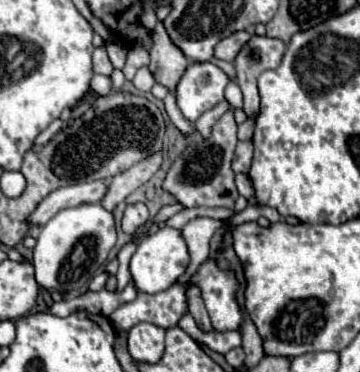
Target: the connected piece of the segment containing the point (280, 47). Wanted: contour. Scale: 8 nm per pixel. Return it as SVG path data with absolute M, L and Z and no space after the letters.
M251 35L249 43L237 53L235 57L235 69L237 69L237 83L243 91L245 107L243 111L255 119L259 111L259 89L257 79L263 71L273 69L281 63L281 57L285 53L285 43L281 39L271 39L267 35Z

